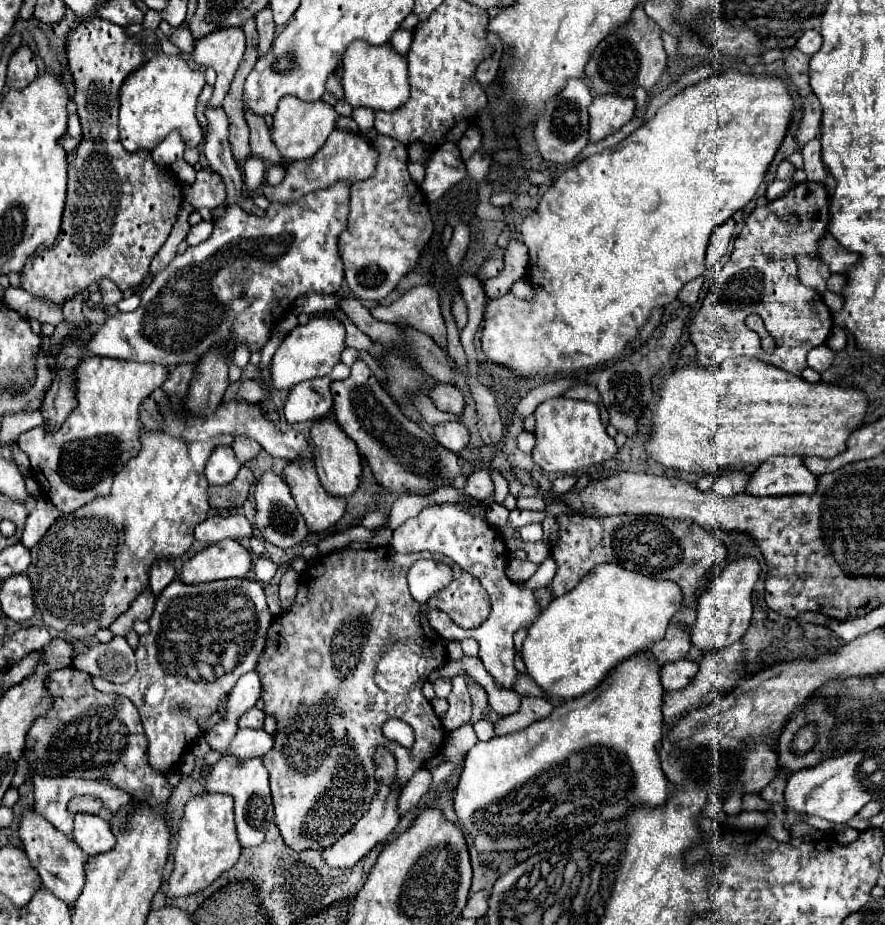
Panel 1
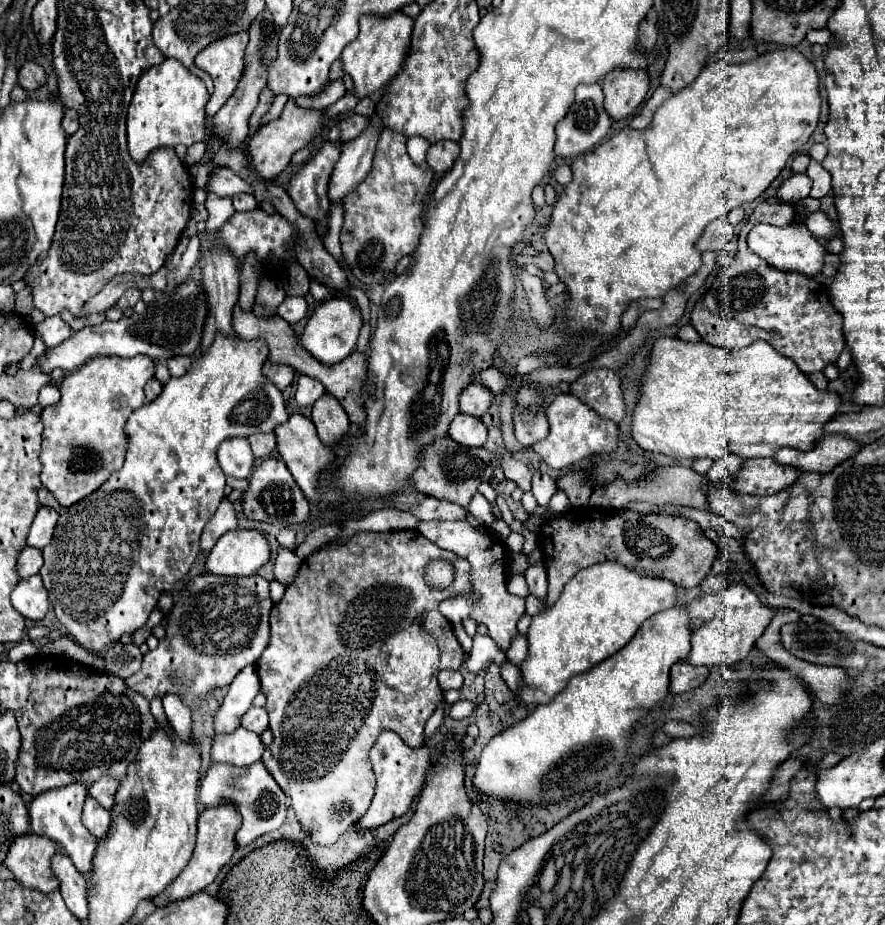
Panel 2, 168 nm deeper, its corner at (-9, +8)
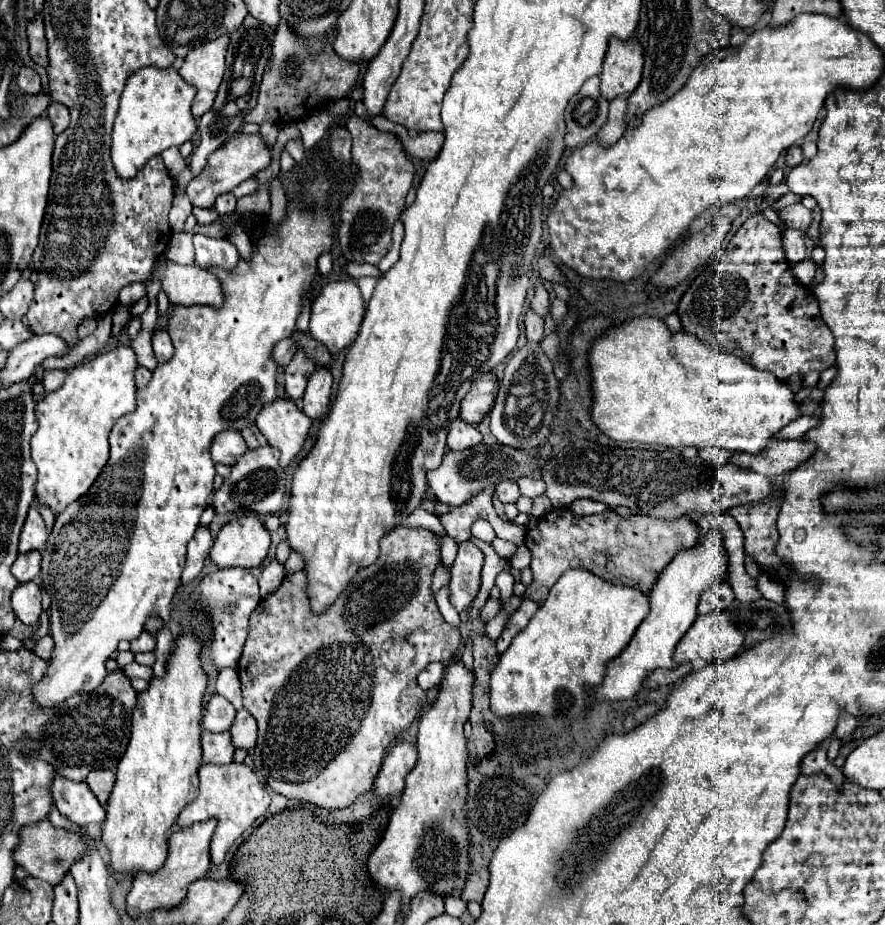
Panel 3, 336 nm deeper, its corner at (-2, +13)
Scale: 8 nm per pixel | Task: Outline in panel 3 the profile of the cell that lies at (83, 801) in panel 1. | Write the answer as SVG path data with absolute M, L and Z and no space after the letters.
M99 769L99 771L91 771L85 779L85 783L89 785L89 789L95 793L95 797L99 799L101 805L107 805L107 799L111 795L111 789L115 785L115 775L109 769Z

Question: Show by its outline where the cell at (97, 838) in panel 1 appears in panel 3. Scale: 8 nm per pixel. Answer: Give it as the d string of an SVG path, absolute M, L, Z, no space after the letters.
M57 775L51 783L51 793L57 809L81 827L101 823L105 819L103 805L97 797L93 797L93 791L85 785L85 781L75 783Z

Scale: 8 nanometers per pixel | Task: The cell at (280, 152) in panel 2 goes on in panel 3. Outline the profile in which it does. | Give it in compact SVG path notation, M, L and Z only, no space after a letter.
M237 133L225 145L221 145L215 153L209 155L207 169L187 185L187 195L189 195L191 203L195 207L207 207L207 209L213 207L213 203L219 195L233 191L239 183L243 183L249 177L255 177L257 171L265 169L271 163L271 151L273 151L273 147L267 145L267 141L259 133L255 133L255 135Z

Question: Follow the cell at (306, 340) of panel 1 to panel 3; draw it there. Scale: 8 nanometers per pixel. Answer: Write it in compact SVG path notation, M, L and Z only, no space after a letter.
M333 281L323 287L323 291L315 297L311 305L311 321L309 321L309 335L323 343L329 353L339 353L353 345L361 319L363 319L365 307L363 307L363 297L359 287L353 281Z

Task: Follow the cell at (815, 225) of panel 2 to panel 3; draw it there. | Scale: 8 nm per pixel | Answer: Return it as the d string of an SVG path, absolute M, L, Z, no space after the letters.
M801 203L791 205L791 207L785 207L785 209L779 213L779 217L781 217L783 221L787 221L787 225L793 227L793 229L803 229L803 231L807 231L809 225L811 225L811 211L809 211L807 207L803 207Z

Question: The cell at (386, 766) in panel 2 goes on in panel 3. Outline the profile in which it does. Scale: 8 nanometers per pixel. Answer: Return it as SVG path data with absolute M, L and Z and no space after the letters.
M397 743L383 759L373 785L373 799L399 795L405 787L405 777L415 767L415 763L417 747L413 743Z

